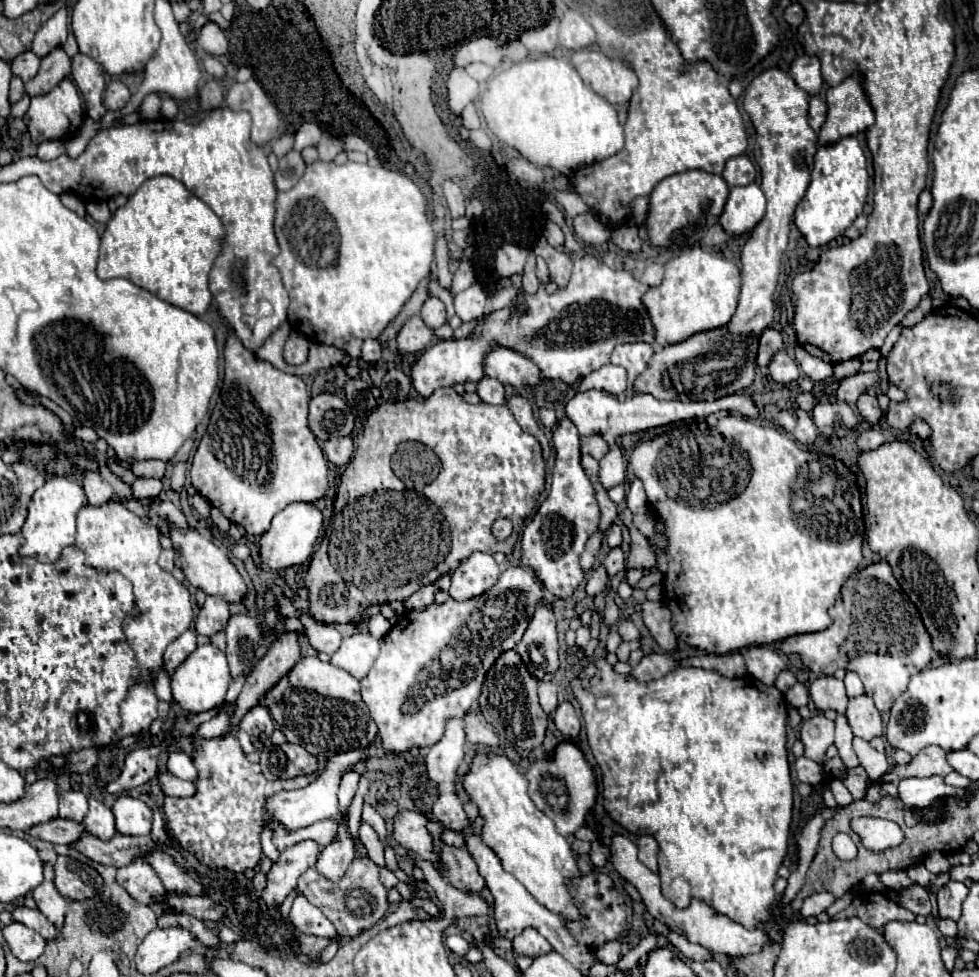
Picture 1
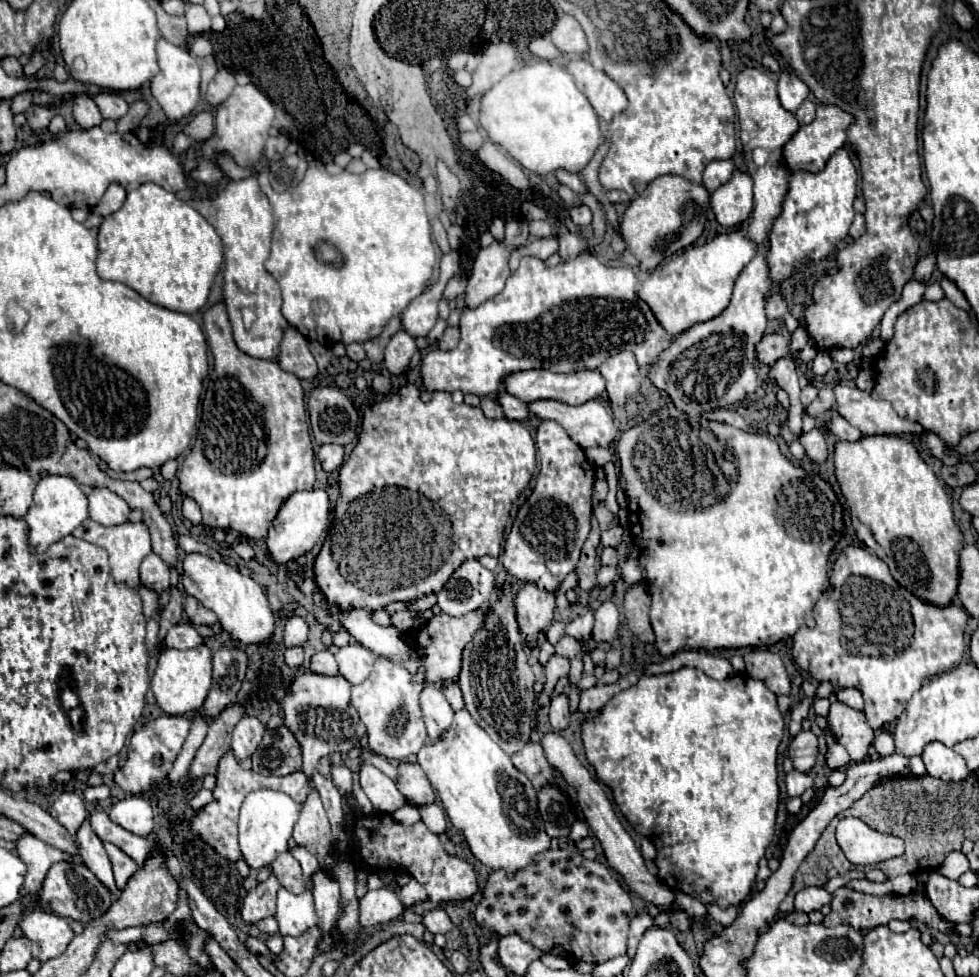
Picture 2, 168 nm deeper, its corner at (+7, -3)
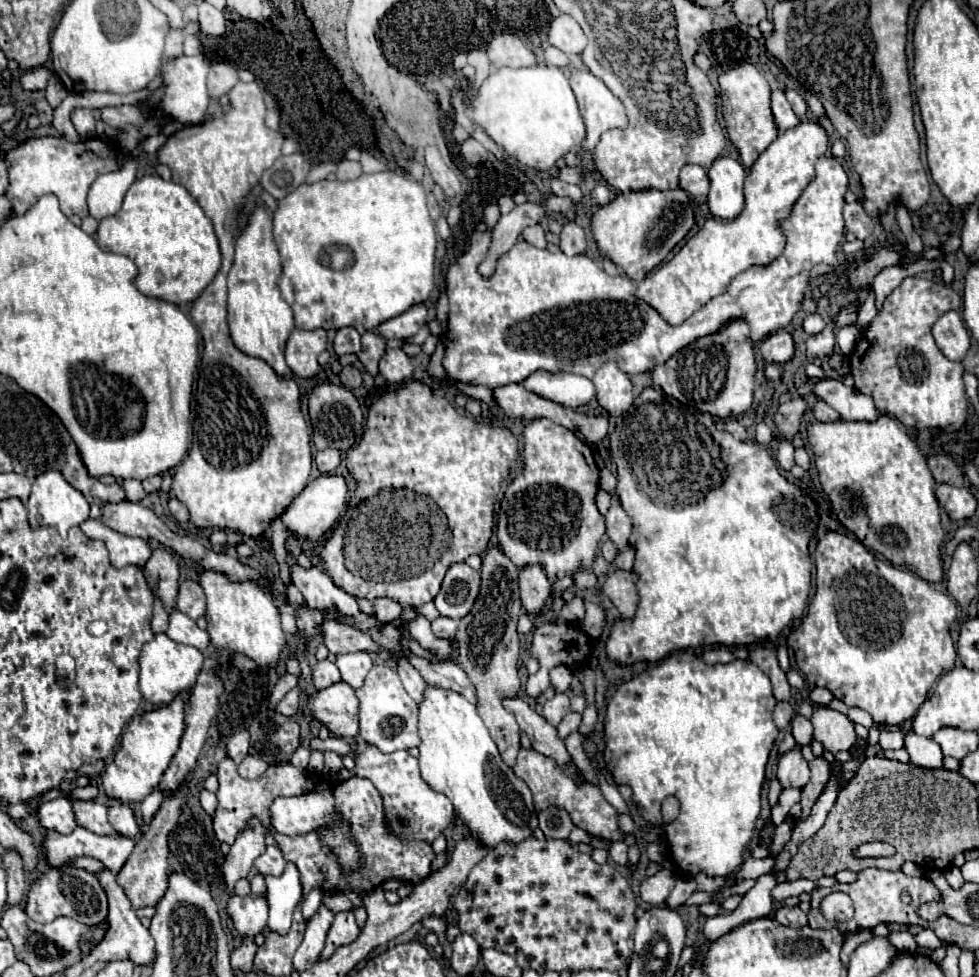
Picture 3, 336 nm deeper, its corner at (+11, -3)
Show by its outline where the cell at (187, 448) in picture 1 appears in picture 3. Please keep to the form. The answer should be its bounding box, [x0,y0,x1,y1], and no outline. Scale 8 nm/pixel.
[79,518,151,568]

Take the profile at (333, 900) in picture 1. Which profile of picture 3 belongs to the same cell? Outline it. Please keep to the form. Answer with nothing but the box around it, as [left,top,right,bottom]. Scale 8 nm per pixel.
[255,846,287,876]

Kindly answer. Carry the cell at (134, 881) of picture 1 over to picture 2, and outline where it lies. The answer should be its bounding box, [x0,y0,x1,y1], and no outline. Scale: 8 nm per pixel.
[103,842,137,890]

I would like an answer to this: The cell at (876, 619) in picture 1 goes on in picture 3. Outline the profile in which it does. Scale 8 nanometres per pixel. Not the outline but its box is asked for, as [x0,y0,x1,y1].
[787,532,957,726]

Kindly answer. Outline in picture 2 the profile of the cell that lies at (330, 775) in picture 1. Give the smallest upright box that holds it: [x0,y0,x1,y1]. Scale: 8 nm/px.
[239,790,301,868]

